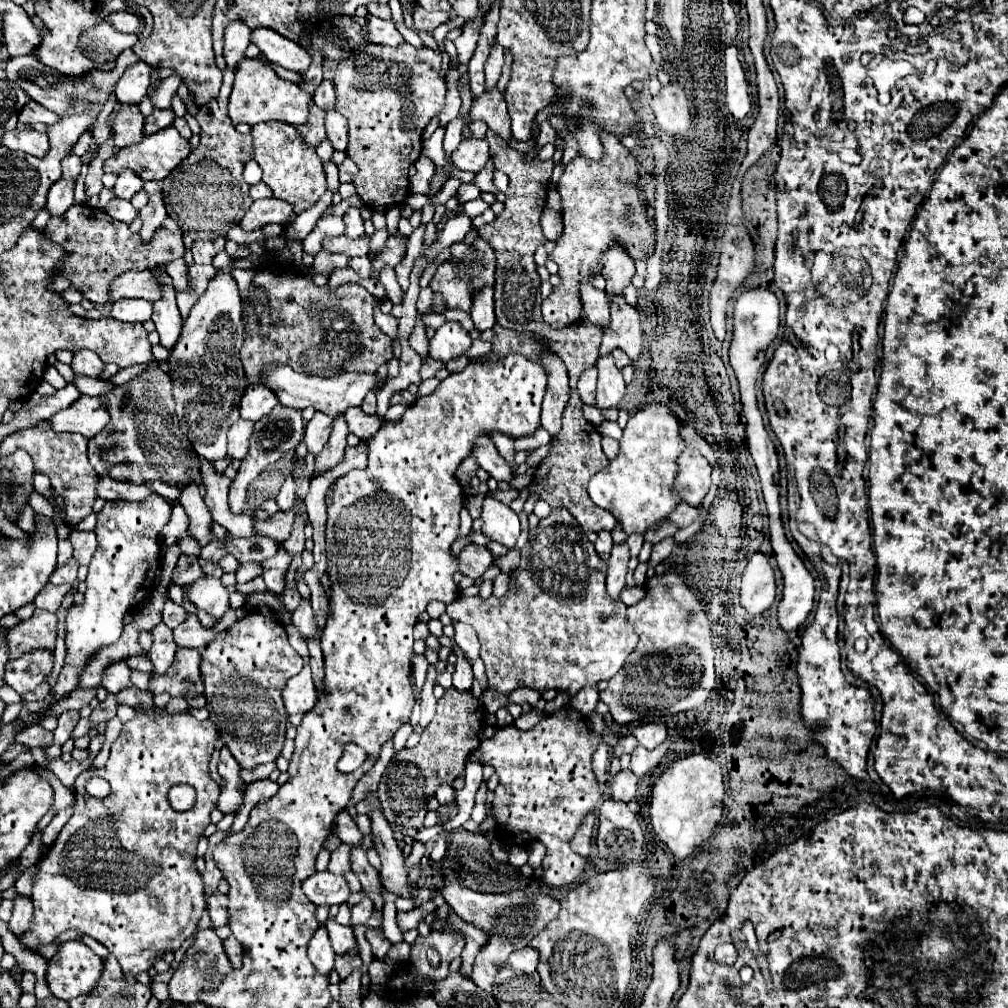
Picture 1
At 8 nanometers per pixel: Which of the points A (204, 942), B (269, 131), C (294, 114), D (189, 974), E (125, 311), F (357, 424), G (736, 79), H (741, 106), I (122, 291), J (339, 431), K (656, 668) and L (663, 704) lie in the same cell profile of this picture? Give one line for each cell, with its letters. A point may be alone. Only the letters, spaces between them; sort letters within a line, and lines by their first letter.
A D
B
C
E
F
G H
I
J
K L

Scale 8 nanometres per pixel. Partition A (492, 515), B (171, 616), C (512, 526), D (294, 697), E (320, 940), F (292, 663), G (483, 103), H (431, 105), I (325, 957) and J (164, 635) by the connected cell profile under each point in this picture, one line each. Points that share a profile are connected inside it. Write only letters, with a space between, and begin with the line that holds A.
A C
B
D
E I
F
G
H
J

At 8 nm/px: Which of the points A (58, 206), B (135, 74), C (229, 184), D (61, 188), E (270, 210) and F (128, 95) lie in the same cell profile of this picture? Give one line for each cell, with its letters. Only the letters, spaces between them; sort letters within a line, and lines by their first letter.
A D
B F
C
E

